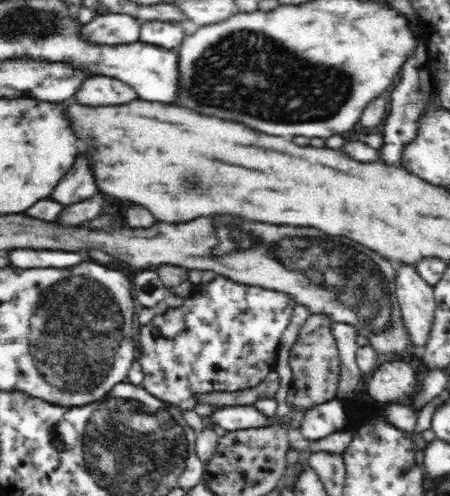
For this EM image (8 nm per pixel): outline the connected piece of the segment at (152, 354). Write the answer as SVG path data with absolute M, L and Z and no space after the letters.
M224 275L195 286L190 298L184 298L180 308L170 308L166 314L152 318L150 324L140 326L138 348L143 372L142 388L147 392L180 408L193 409L200 396L212 392L237 392L254 389L268 373L274 370L277 350L284 330L297 305L290 295L234 282Z

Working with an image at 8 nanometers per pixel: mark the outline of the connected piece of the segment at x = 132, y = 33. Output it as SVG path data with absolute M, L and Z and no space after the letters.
M106 13L86 23L81 30L84 39L98 44L122 45L140 41L142 21L129 14Z

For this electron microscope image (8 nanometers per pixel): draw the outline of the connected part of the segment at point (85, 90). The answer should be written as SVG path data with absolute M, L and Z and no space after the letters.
M90 76L86 84L78 88L78 104L106 106L106 104L128 104L137 99L137 92L129 84L109 76Z

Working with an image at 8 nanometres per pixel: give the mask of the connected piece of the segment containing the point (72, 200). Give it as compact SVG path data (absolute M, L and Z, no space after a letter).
M76 160L72 170L62 178L62 182L52 192L52 200L60 204L73 205L100 193L94 176L90 176L90 168L86 168L86 160Z

